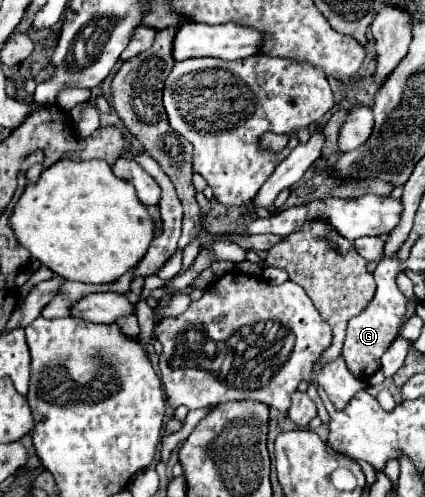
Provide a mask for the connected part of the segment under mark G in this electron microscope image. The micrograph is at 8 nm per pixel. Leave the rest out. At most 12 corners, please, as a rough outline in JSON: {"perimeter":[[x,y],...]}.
{"perimeter":[[380,261],[374,299],[348,321],[342,357],[368,379],[398,335],[406,265]]}

